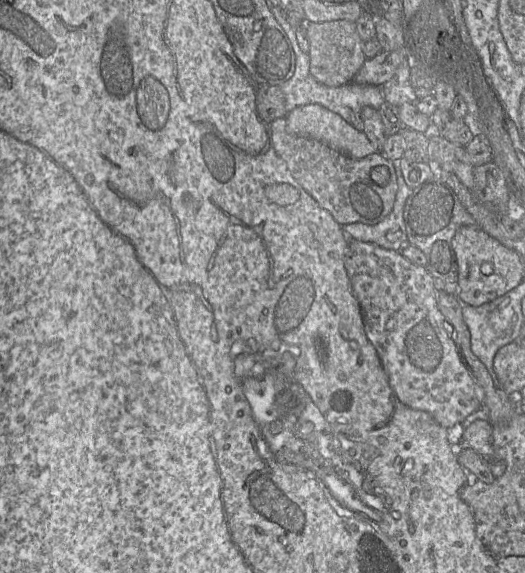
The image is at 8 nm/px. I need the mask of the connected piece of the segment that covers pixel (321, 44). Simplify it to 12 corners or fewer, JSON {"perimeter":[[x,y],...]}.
{"perimeter":[[355,22],[306,23],[319,83],[353,82],[367,59]]}

